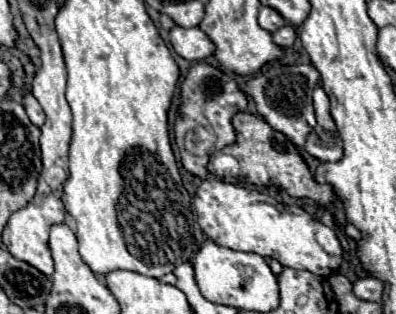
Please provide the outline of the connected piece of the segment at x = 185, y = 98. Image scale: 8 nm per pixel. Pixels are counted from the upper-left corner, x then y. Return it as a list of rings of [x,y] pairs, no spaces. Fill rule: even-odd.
[[[206,62],[190,66],[190,70],[184,76],[184,82],[180,86],[180,108],[178,108],[178,116],[174,122],[174,134],[176,134],[176,144],[180,150],[180,160],[182,160],[182,166],[190,174],[194,174],[198,178],[206,178],[208,156],[194,156],[194,154],[186,152],[184,150],[184,134],[188,130],[192,130],[192,126],[208,126],[218,136],[218,142],[216,142],[218,150],[224,146],[232,146],[232,144],[236,144],[236,132],[232,128],[232,116],[236,112],[244,112],[246,106],[248,106],[248,100],[230,74],[210,66]]]

